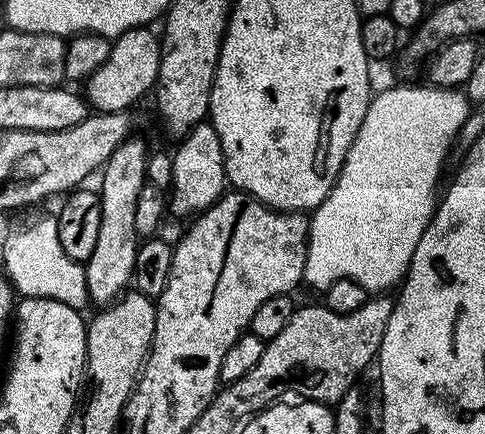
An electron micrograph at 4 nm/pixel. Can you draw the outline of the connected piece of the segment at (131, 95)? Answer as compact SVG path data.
M151 27L132 28L112 40L112 49L110 58L94 70L94 74L88 77L86 81L86 99L96 112L128 112L131 104L136 104L144 95L151 93L156 86L158 78L158 66L160 65L160 36L152 33Z

